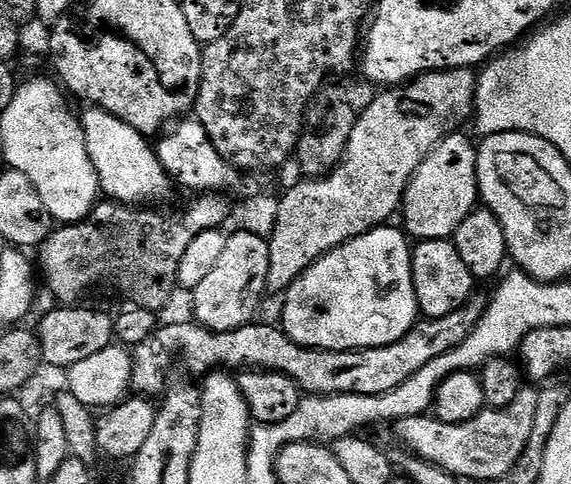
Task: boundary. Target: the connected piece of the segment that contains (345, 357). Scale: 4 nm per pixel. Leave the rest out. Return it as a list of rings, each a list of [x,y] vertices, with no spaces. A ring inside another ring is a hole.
[[[475,293],[456,312],[448,312],[448,316],[439,318],[419,320],[400,340],[367,350],[313,350],[296,344],[296,340],[289,338],[286,331],[277,325],[265,326],[261,320],[228,332],[209,330],[193,320],[174,322],[171,326],[162,324],[151,338],[144,340],[144,344],[133,347],[134,363],[130,385],[133,393],[138,396],[165,394],[171,381],[170,369],[179,358],[198,376],[205,376],[211,371],[238,372],[243,368],[275,370],[284,376],[292,376],[298,387],[310,396],[387,394],[400,388],[408,376],[416,376],[416,372],[420,372],[424,364],[436,360],[436,356],[444,356],[444,352],[452,352],[456,344],[464,344],[468,332],[476,328],[480,316],[486,311],[487,301],[485,293]]]

